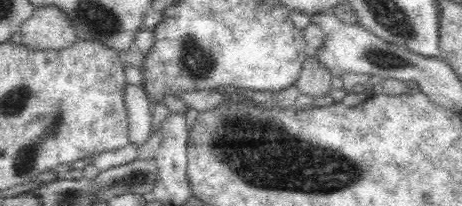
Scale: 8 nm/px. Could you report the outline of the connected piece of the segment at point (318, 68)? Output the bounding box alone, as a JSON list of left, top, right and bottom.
[295,52,332,99]

